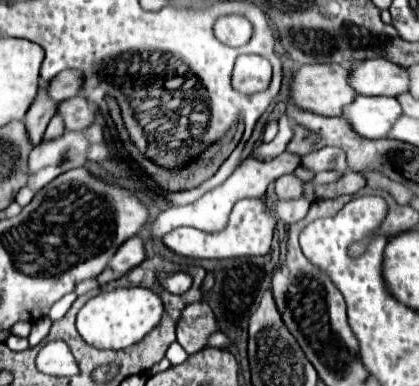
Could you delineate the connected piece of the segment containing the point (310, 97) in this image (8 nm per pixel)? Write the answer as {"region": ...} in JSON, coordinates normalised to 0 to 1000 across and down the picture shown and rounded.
{"region":[[[728,166],[709,187],[699,187],[695,223],[690,223],[695,228],[695,264],[728,290],[747,290],[747,295],[766,295],[766,301],[809,301],[814,280],[823,269],[833,269],[833,259],[842,259],[842,249],[847,249],[842,228],[828,218],[828,202],[833,202],[828,171]]]}

